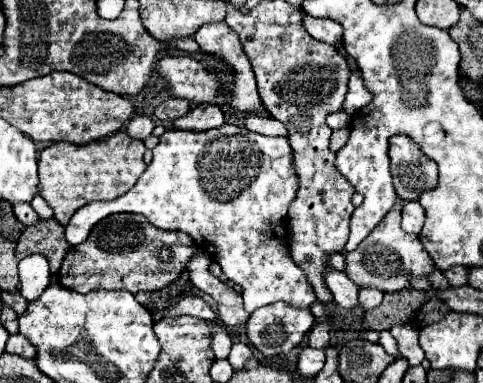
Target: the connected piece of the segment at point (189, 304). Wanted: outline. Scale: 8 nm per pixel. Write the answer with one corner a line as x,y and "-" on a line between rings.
186,296
182,298
174,308
168,310
166,316
196,316
204,320
216,320
216,314
208,302
204,302
200,296

